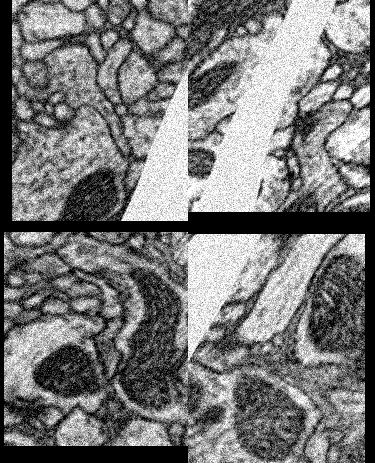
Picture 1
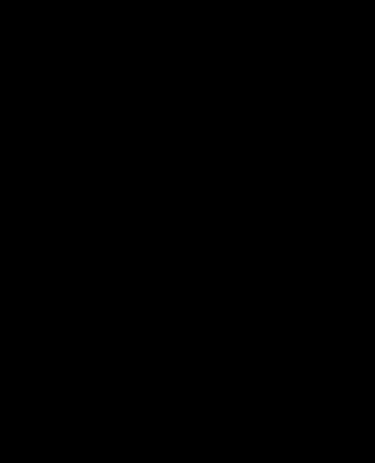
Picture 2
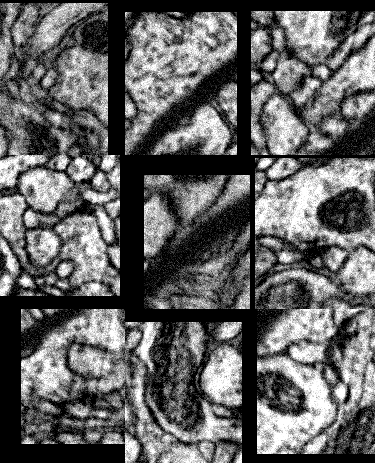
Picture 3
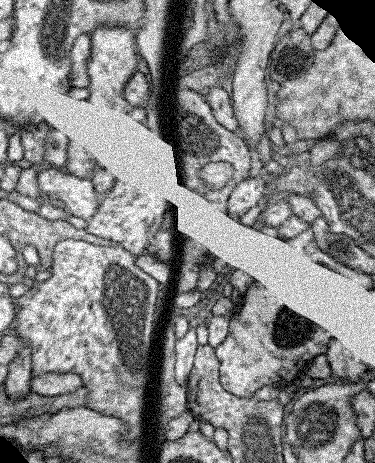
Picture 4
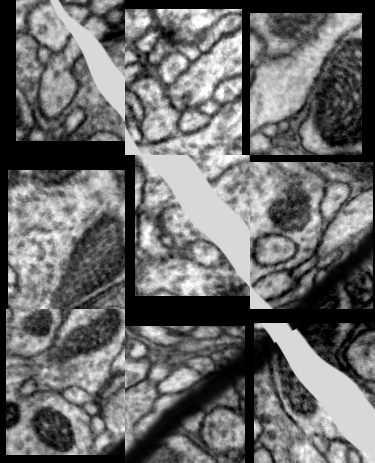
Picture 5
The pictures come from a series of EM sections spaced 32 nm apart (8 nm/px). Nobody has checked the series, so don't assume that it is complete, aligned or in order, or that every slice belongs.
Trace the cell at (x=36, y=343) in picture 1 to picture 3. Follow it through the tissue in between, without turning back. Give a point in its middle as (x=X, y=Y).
(x=334, y=203)

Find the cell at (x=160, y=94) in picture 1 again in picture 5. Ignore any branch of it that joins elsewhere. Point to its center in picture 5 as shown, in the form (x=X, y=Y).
(x=191, y=121)

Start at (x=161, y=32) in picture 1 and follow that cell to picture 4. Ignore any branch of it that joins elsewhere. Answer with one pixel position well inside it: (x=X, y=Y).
(x=33, y=140)

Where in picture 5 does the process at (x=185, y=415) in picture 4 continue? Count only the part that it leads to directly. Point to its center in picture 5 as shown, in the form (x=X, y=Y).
(x=76, y=396)

